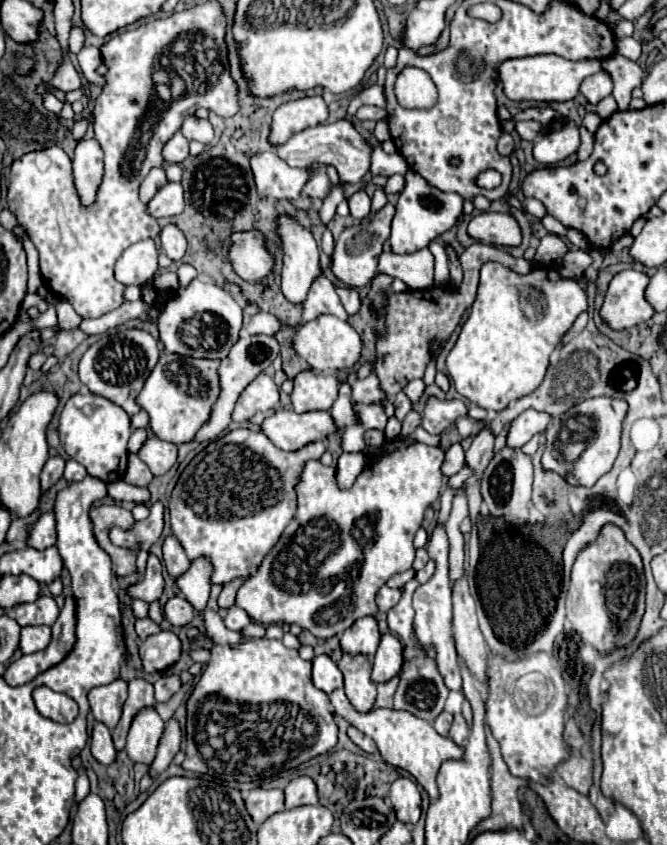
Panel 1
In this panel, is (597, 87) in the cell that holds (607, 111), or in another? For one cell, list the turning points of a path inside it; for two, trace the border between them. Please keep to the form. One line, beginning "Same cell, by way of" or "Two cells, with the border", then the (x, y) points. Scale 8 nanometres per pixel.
Two cells, with the border (588, 103), (590, 103), (591, 105), (598, 105), (604, 98), (606, 98), (606, 96), (609, 96), (612, 93)

